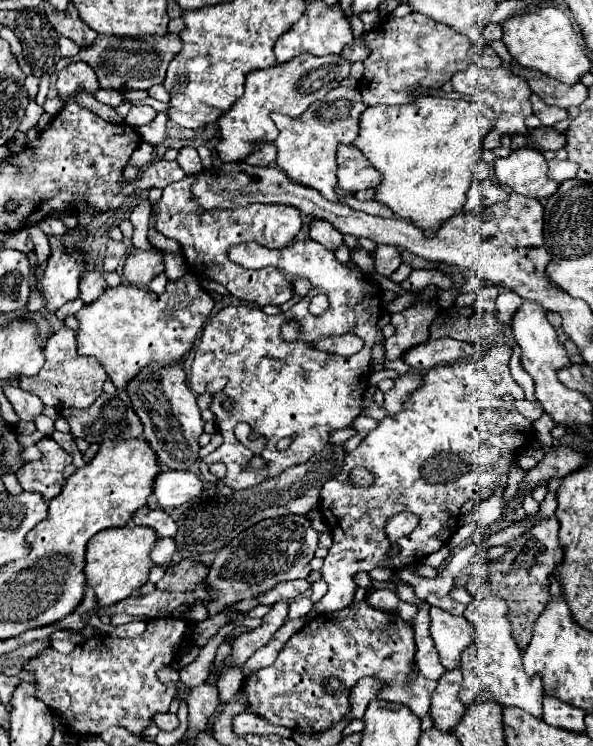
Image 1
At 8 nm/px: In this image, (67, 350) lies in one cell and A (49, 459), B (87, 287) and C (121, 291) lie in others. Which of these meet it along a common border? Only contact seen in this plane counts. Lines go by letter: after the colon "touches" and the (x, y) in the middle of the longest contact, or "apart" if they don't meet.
A: apart
B: apart
C: touches (90, 356)

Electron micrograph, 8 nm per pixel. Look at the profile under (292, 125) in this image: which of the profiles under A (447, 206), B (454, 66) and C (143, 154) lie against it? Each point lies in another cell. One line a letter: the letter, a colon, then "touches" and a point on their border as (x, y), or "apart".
A: touches (358, 124)
B: touches (361, 96)
C: apart

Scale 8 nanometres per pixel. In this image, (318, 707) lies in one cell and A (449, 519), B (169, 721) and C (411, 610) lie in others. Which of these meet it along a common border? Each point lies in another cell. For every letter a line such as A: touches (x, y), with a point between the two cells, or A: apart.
A: touches (335, 612)
B: apart
C: touches (402, 617)

